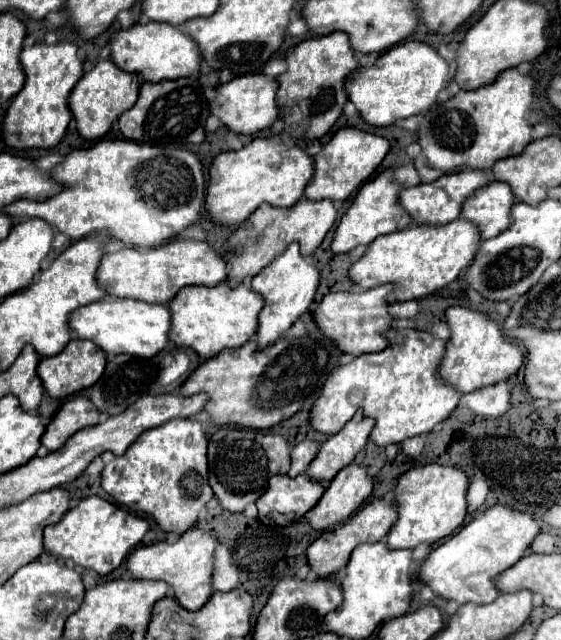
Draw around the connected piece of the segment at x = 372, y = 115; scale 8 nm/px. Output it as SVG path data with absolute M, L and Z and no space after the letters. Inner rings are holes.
M406 41L382 53L372 67L360 67L346 81L346 93L366 123L386 127L398 119L420 115L438 105L438 93L448 89L450 83L450 63L440 57L432 45L422 41Z

